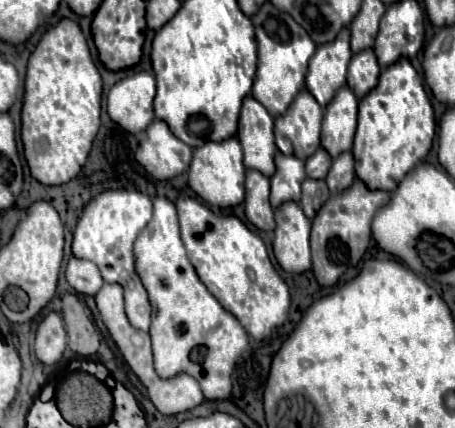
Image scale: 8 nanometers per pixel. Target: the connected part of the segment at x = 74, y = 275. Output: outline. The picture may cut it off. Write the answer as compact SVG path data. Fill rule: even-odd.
M77 257L69 259L65 277L67 277L67 283L81 295L97 295L97 291L103 285L97 265L85 259L77 259Z

